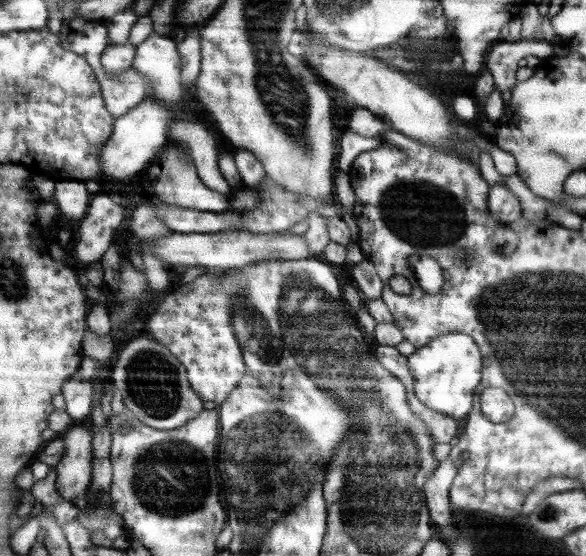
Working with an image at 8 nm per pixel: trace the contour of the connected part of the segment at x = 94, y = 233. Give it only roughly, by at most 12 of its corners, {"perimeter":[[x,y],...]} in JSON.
{"perimeter":[[108,195],[92,196],[74,251],[94,263],[127,214]]}

